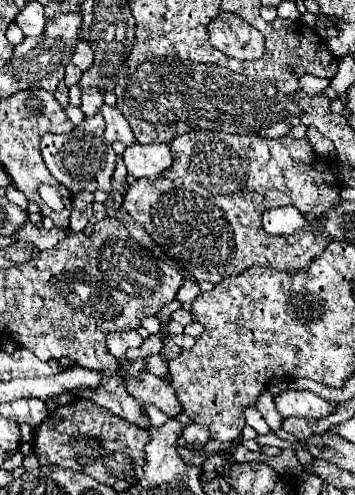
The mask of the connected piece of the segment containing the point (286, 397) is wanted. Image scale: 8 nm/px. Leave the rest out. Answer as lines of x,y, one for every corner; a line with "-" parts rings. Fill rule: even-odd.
285,390
275,396
275,408
283,418
299,416
319,420
331,414
329,404
311,390

